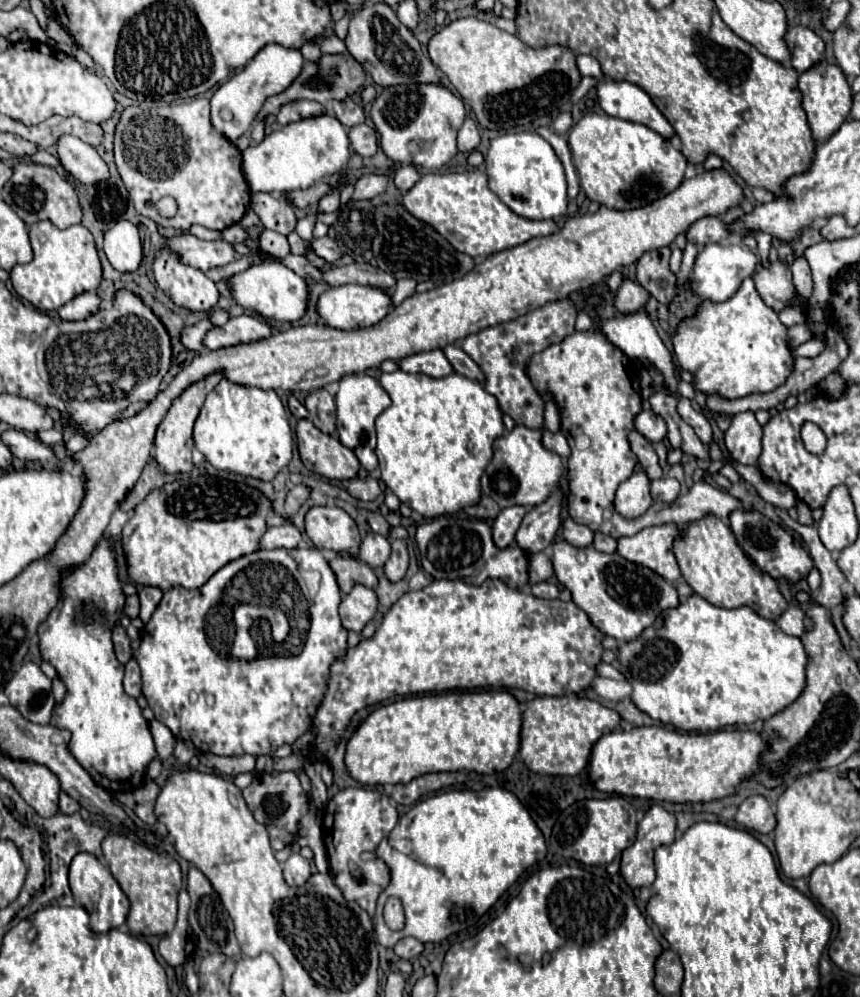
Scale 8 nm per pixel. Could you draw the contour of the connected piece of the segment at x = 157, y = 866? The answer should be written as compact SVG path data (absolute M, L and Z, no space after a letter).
M107 835L103 839L103 857L131 901L127 927L131 935L167 935L177 919L177 895L181 889L181 869L175 859L159 855L157 851L123 835Z

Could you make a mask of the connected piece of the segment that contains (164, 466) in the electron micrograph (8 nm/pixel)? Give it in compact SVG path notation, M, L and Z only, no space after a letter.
M213 373L209 375L205 381L199 381L197 385L191 385L189 389L185 389L171 405L171 409L167 411L167 415L163 417L163 421L157 427L155 433L155 455L153 459L157 461L159 469L165 473L189 473L193 469L193 461L191 461L191 449L193 449L193 423L199 415L199 409L207 397L207 393L221 381L221 373Z

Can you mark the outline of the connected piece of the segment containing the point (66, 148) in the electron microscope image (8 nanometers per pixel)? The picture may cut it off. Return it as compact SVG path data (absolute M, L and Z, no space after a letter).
M65 135L57 143L57 151L63 169L83 185L99 185L109 179L107 163L99 157L95 147L85 145L81 139Z

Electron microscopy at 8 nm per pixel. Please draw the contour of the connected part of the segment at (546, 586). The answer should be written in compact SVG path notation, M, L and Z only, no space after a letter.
M541 581L541 583L531 585L531 593L535 597L541 597L541 599L557 599L559 597L557 585L555 583L549 583L549 581Z

